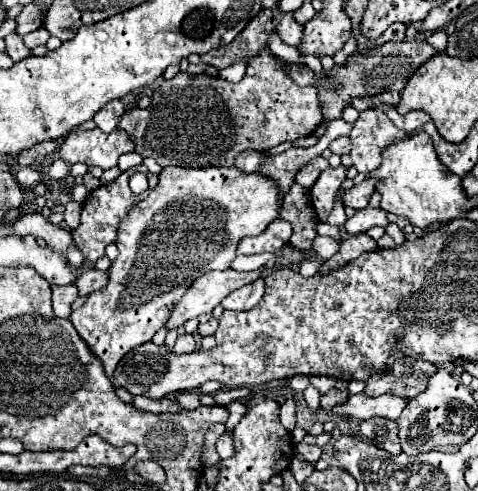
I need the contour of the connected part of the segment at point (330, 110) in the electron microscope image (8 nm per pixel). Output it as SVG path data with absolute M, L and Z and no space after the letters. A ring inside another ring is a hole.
M413 40L413 42L387 42L381 46L375 46L363 54L353 54L347 58L345 66L339 66L339 70L327 72L329 84L319 82L319 76L307 68L307 66L297 66L297 64L289 64L281 58L279 64L281 68L293 76L293 82L297 86L317 86L317 94L321 98L321 112L323 112L323 122L331 122L335 118L343 116L343 108L347 108L351 104L353 98L365 98L365 96L375 96L375 94L383 94L387 90L397 90L401 92L409 80L409 76L413 76L413 72L427 62L429 58L433 58L437 54L435 48L431 48L427 44L427 40Z

